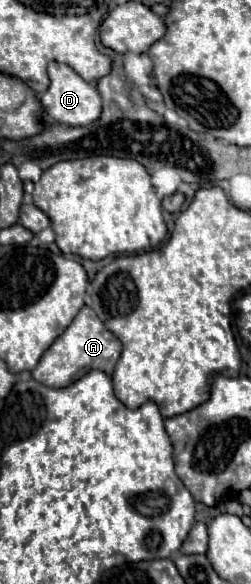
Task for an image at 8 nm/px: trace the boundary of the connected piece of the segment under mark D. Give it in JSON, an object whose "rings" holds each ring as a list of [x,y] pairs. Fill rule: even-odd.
{"rings":[[[50,62],[48,64],[48,76],[50,76],[50,88],[44,94],[38,94],[37,99],[44,109],[44,124],[46,121],[68,124],[68,126],[90,126],[100,120],[102,112],[102,100],[98,90],[82,80],[68,64]]]}

